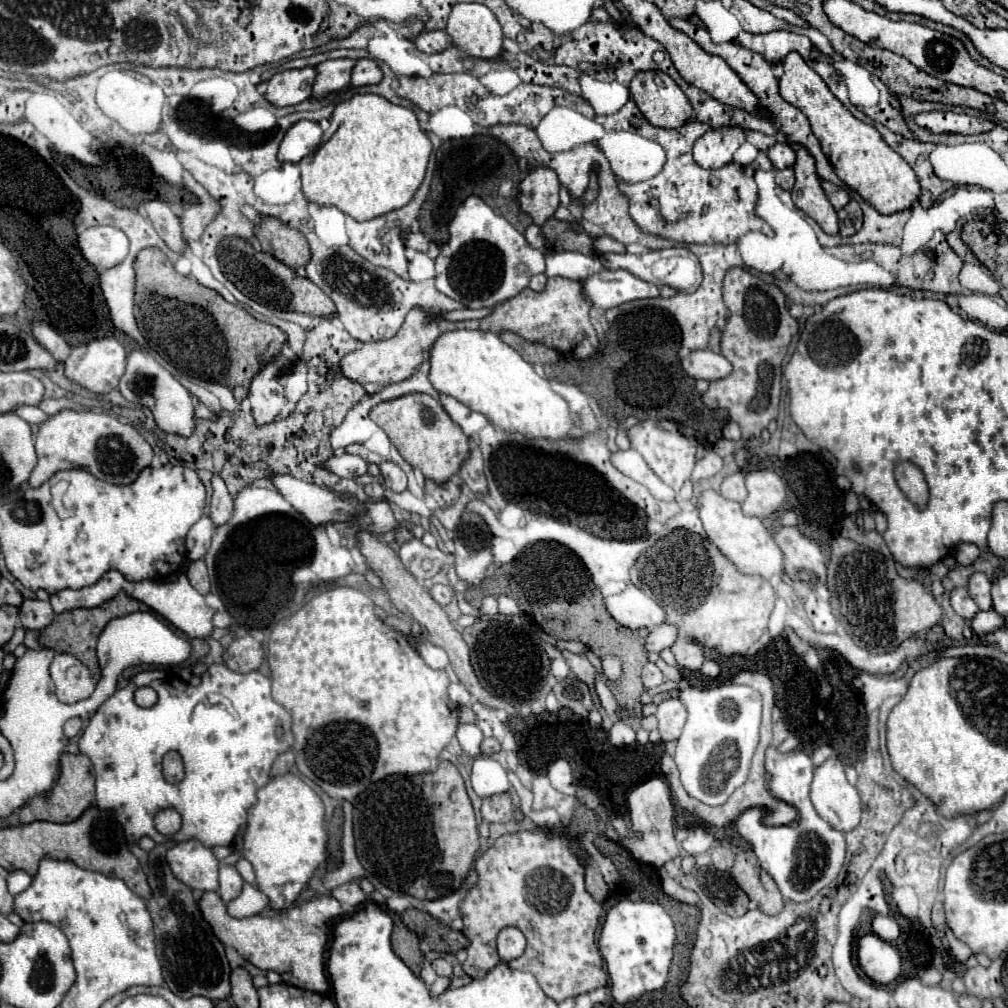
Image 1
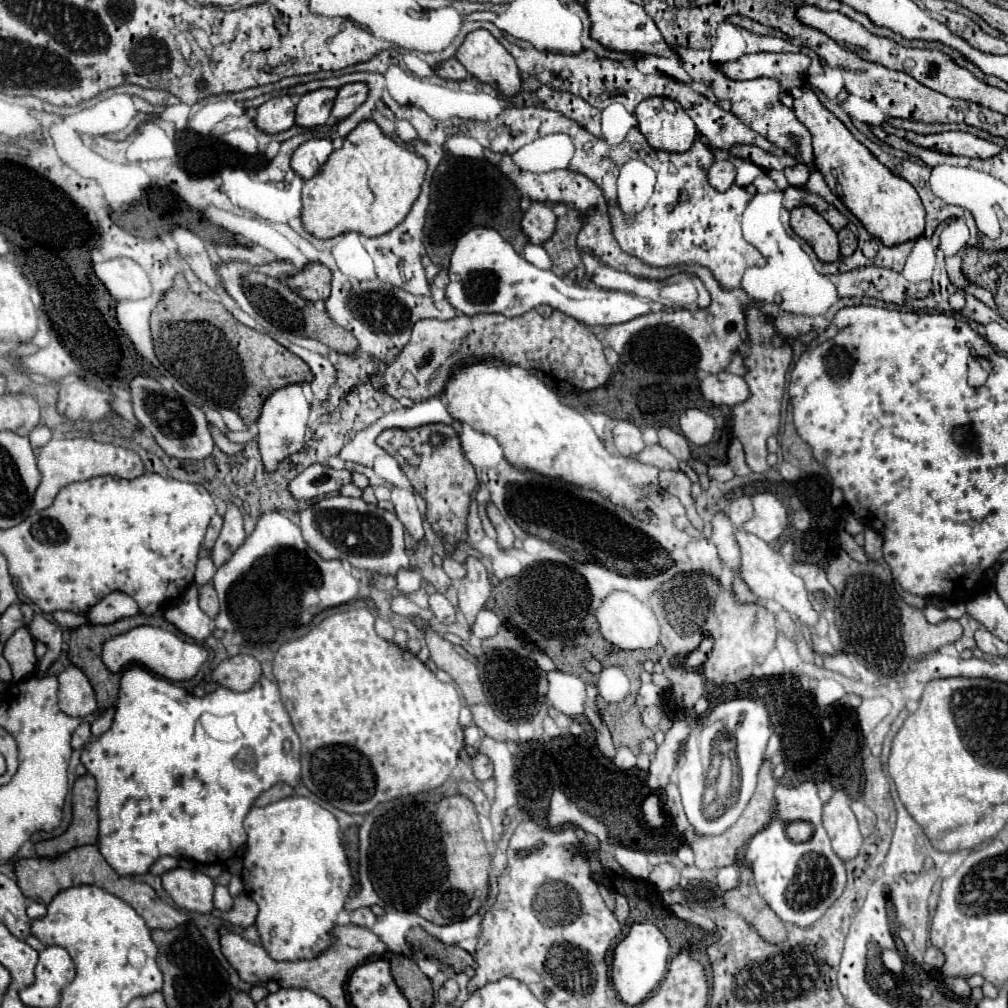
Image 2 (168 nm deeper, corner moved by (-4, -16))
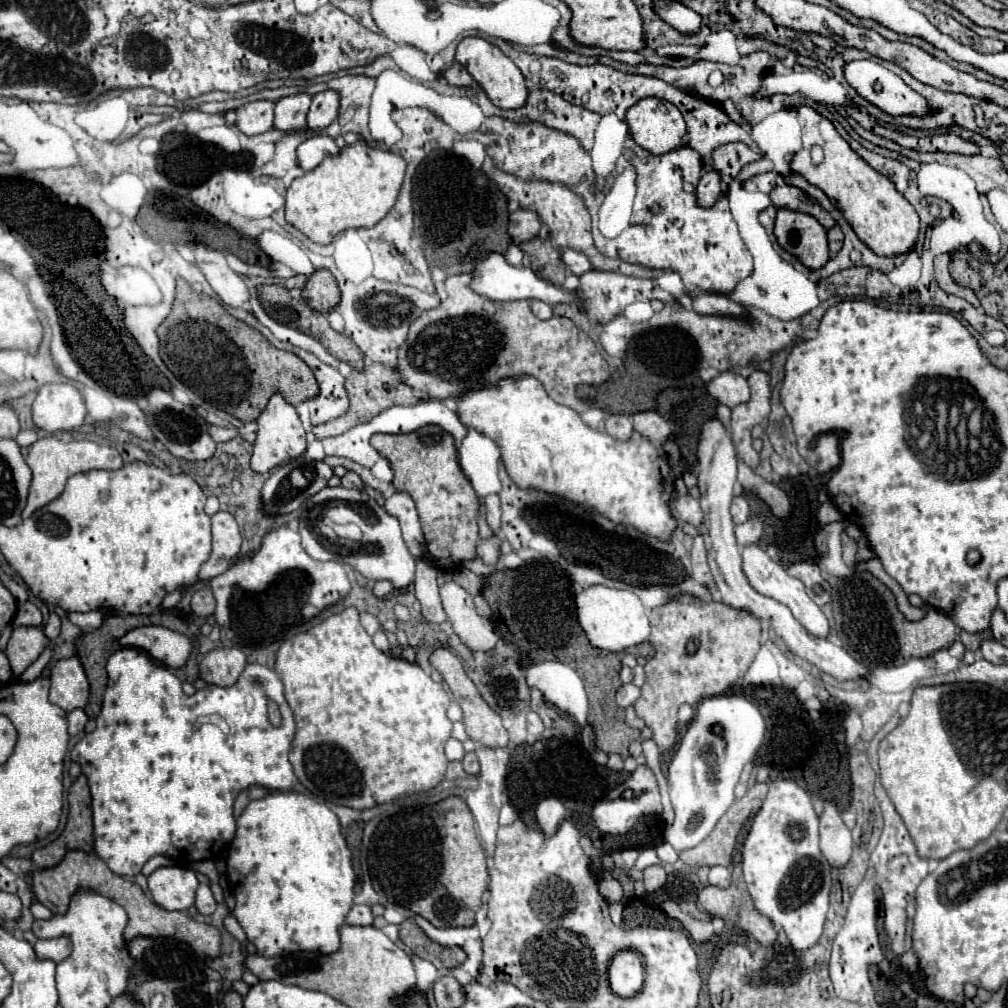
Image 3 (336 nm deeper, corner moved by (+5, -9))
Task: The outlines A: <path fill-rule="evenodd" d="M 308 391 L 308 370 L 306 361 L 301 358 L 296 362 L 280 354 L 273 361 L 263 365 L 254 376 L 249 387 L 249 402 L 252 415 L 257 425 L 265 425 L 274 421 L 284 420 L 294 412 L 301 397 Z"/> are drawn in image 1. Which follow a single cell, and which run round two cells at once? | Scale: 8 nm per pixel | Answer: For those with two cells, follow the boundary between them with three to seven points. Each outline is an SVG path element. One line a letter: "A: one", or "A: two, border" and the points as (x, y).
A: one

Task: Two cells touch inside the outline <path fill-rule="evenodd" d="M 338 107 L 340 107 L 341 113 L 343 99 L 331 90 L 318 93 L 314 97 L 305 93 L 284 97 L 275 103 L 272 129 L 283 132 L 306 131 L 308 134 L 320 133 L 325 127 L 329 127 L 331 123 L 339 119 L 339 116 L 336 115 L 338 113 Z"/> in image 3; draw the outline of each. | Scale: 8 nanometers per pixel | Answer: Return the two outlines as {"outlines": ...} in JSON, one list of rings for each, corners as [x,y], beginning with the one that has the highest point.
{"outlines":[[[[327,90],[318,93],[318,95],[314,95],[314,97],[312,97],[310,108],[308,109],[308,112],[306,112],[306,133],[320,133],[325,127],[329,127],[331,123],[336,122],[337,119],[339,119],[339,116],[336,115],[336,113],[338,113],[338,107],[340,107],[341,113],[343,99],[337,93]]],[[[305,93],[280,99],[274,106],[272,129],[283,132],[304,132],[306,112],[308,112],[311,102],[312,97]]]]}

